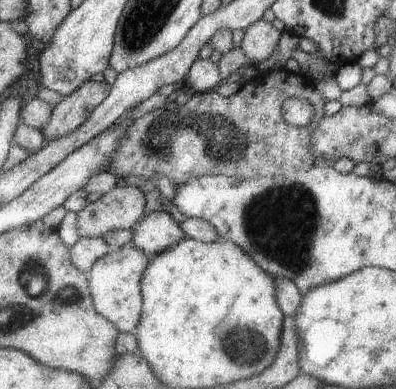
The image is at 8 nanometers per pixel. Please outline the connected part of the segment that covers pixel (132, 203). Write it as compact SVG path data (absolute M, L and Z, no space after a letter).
M116 186L78 212L80 237L103 237L109 230L130 229L146 214L146 196L138 186Z

